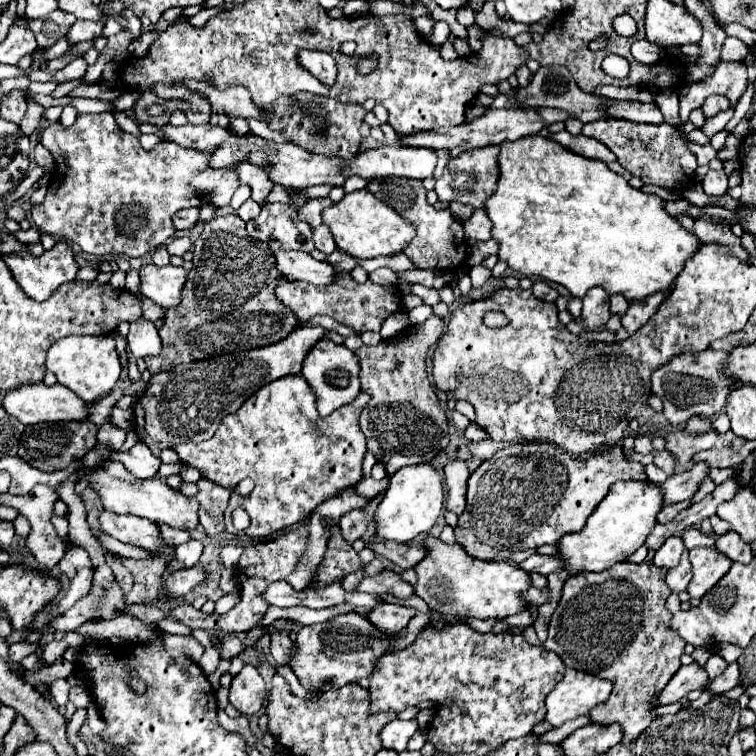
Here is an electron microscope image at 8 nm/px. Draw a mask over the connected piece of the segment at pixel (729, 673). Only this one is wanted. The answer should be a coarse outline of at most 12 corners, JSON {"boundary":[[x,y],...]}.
{"boundary":[[729,664],[707,688],[719,694],[741,686],[741,668]]}

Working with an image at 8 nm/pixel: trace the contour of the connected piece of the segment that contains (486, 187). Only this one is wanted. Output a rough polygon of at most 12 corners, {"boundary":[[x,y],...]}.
{"boundary":[[499,146],[451,158],[441,202],[483,208],[499,178]]}

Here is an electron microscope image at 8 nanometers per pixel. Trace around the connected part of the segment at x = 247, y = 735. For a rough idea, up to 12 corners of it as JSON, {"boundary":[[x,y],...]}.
{"boundary":[[219,710],[219,724],[233,734],[241,734],[249,745],[256,737],[249,730],[249,718],[229,718]]}

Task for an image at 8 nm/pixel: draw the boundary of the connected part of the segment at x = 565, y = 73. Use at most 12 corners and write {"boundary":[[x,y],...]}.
{"boundary":[[543,66],[525,106],[559,108],[581,122],[623,118],[661,124],[655,102],[587,94],[565,66]]}

